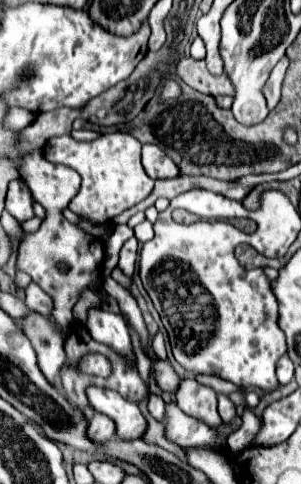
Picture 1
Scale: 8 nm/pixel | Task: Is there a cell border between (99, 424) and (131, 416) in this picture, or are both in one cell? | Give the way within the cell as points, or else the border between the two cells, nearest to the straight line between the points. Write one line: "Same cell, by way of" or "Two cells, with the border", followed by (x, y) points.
Two cells, with the border (90, 410), (101, 412), (102, 414), (106, 414), (106, 416), (112, 418), (112, 420), (114, 420), (114, 422), (116, 423), (117, 433)

